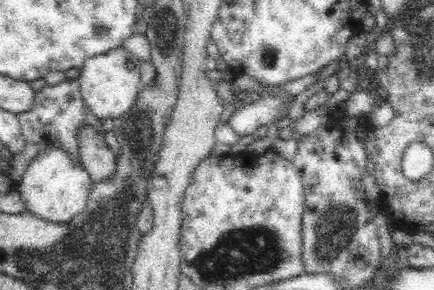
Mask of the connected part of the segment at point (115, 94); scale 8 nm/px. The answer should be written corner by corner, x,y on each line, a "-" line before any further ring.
123,46
107,53
88,57
78,76
80,93
85,106
99,119
115,119
133,107
140,92
140,64

